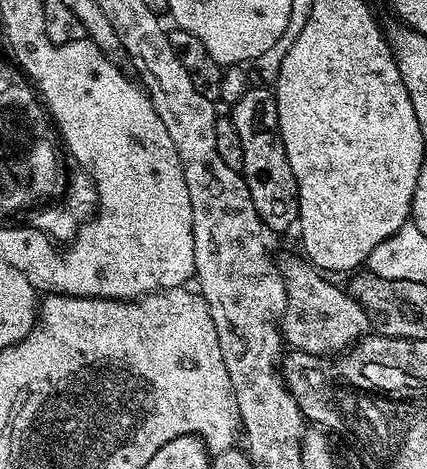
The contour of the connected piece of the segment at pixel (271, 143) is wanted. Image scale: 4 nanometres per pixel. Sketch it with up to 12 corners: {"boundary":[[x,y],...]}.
{"boundary":[[249,86],[230,119],[265,229],[300,219],[273,89]]}

